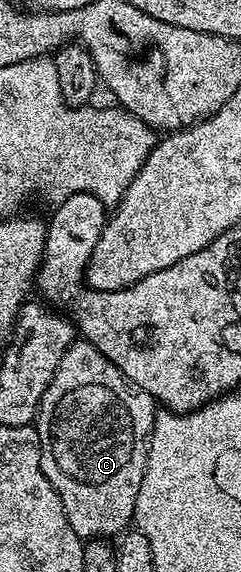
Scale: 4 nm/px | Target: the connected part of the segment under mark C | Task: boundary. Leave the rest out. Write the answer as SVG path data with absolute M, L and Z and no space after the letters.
M77 339L61 355L61 363L41 399L33 424L39 436L41 471L57 491L65 519L69 519L69 527L79 537L111 539L114 533L122 534L132 524L156 412L157 403L150 395L135 388L95 345Z

